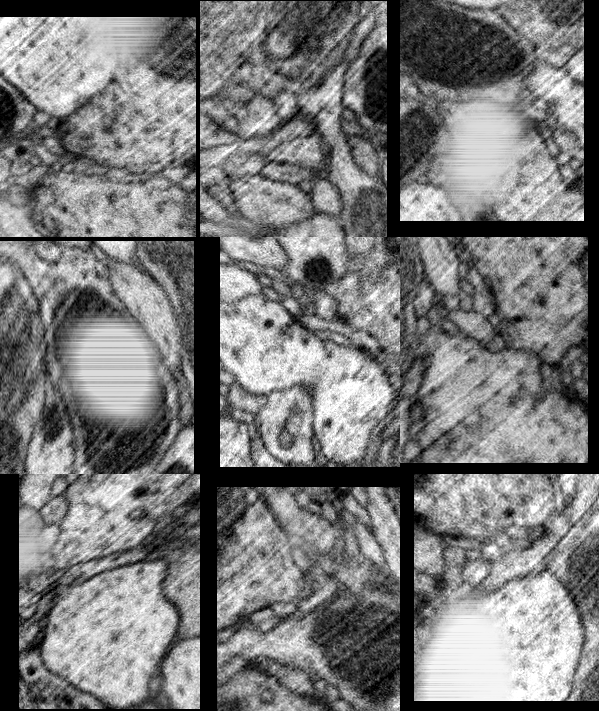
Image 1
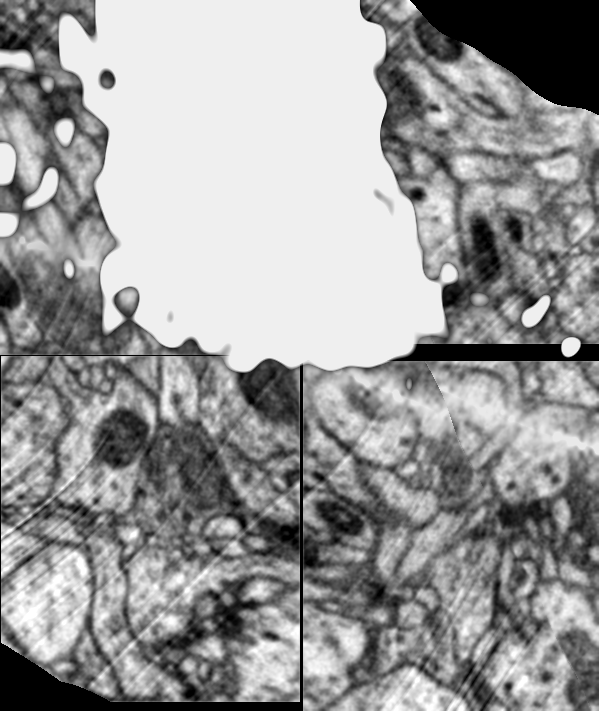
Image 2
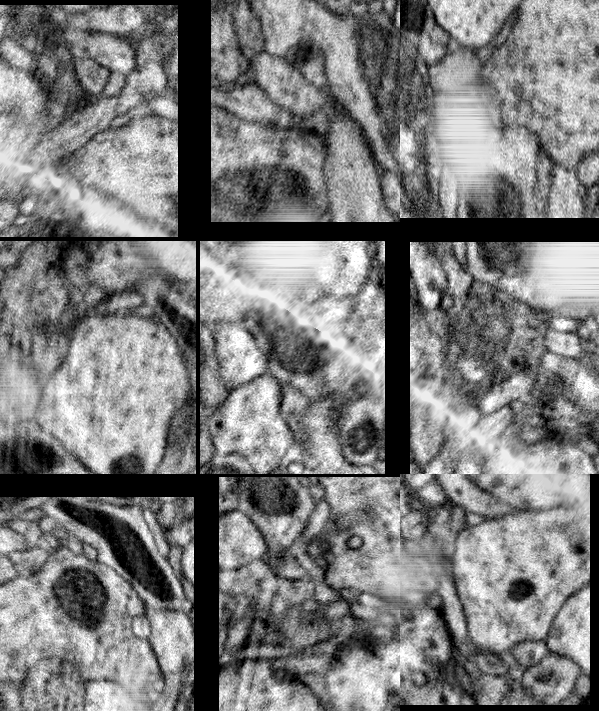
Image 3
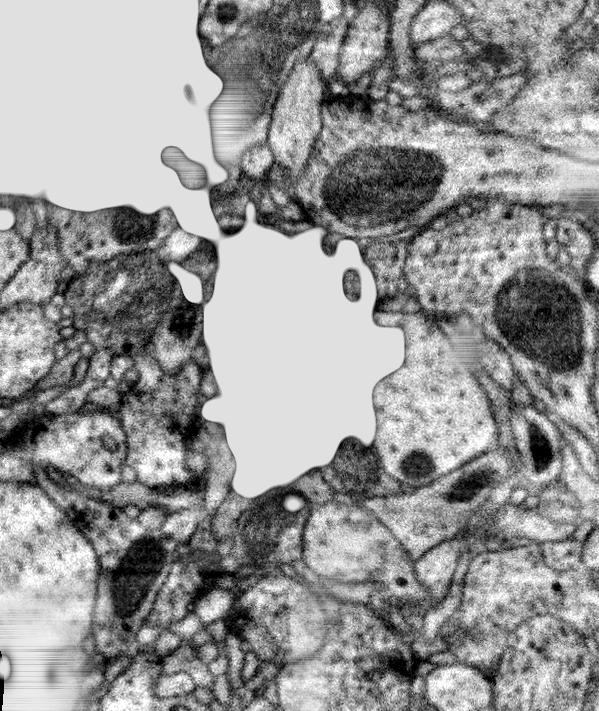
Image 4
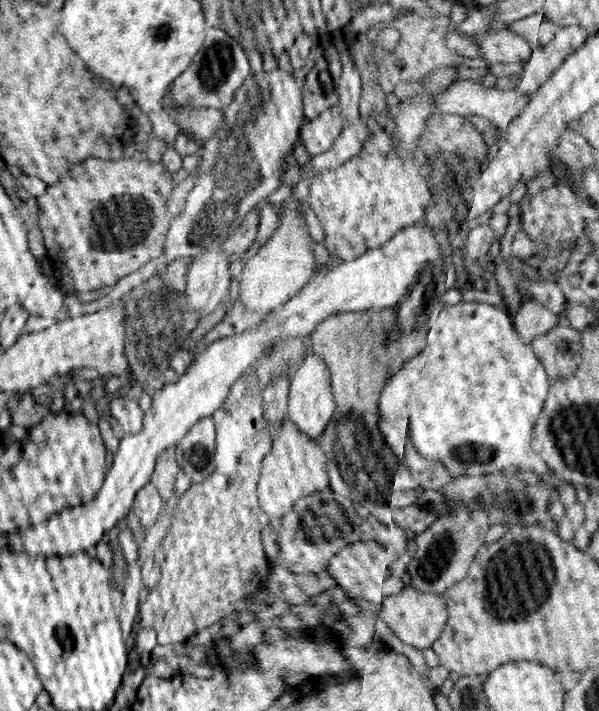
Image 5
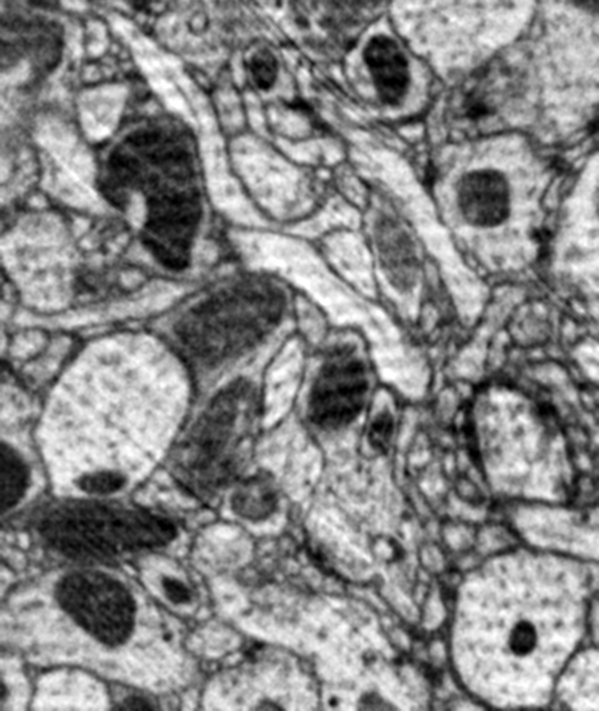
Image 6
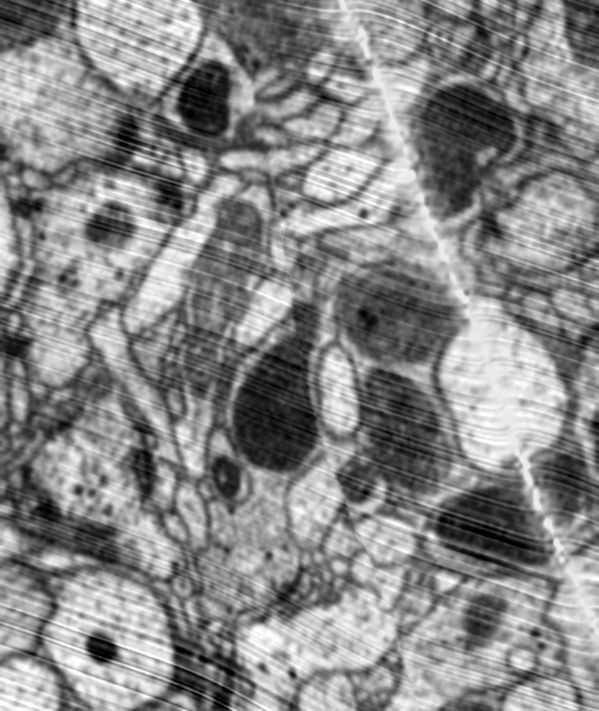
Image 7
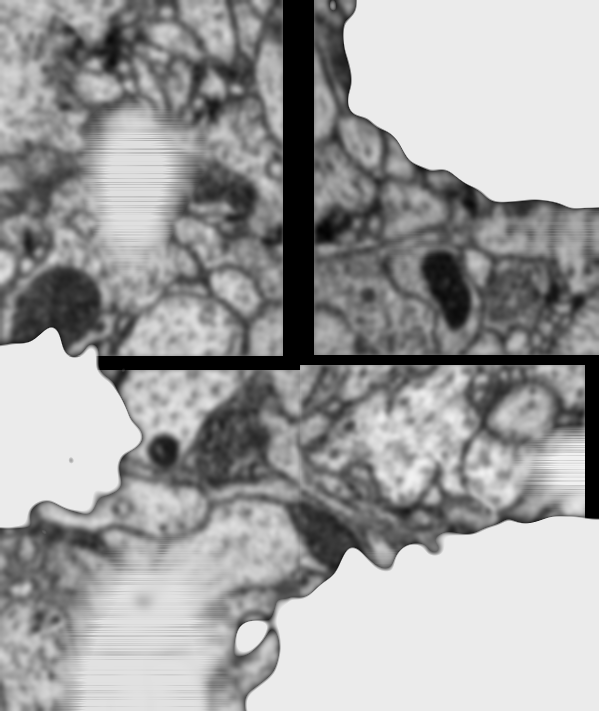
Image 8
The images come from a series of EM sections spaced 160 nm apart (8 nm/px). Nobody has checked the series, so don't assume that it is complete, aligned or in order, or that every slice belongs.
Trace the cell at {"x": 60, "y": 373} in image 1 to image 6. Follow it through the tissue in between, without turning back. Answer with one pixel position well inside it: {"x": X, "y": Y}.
{"x": 349, "y": 504}

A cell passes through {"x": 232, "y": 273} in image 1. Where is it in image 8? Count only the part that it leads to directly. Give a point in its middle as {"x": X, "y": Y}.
{"x": 254, "y": 544}

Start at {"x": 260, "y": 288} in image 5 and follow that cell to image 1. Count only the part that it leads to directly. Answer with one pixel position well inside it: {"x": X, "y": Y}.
{"x": 143, "y": 296}

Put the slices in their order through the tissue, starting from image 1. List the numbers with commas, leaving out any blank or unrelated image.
1, 7, 6, 5, 3, 2, 4, 8

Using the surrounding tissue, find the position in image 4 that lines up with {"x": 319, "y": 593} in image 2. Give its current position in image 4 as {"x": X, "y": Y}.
{"x": 128, "y": 439}

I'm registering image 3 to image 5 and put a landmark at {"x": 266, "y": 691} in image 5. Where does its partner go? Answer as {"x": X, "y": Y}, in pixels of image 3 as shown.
{"x": 307, "y": 658}

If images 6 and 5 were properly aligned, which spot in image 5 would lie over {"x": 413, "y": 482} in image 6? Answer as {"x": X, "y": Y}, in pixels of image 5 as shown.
{"x": 167, "y": 514}

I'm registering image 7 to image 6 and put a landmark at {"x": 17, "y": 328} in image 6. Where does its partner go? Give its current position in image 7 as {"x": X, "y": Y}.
{"x": 563, "y": 289}

